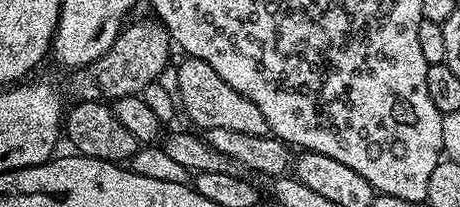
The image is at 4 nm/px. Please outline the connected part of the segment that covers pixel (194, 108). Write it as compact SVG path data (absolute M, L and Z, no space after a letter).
M189 58L183 59L183 61L183 64L179 63L177 65L180 102L182 103L181 111L189 118L191 125L197 126L202 130L219 128L220 130L236 130L239 134L271 135L268 122L264 122L264 114L260 114L260 109L256 107L256 102L248 102L248 98L244 98L244 94L232 90L232 86L228 86L228 82L221 80L216 74L216 70L212 70L212 66L208 66L208 62Z

